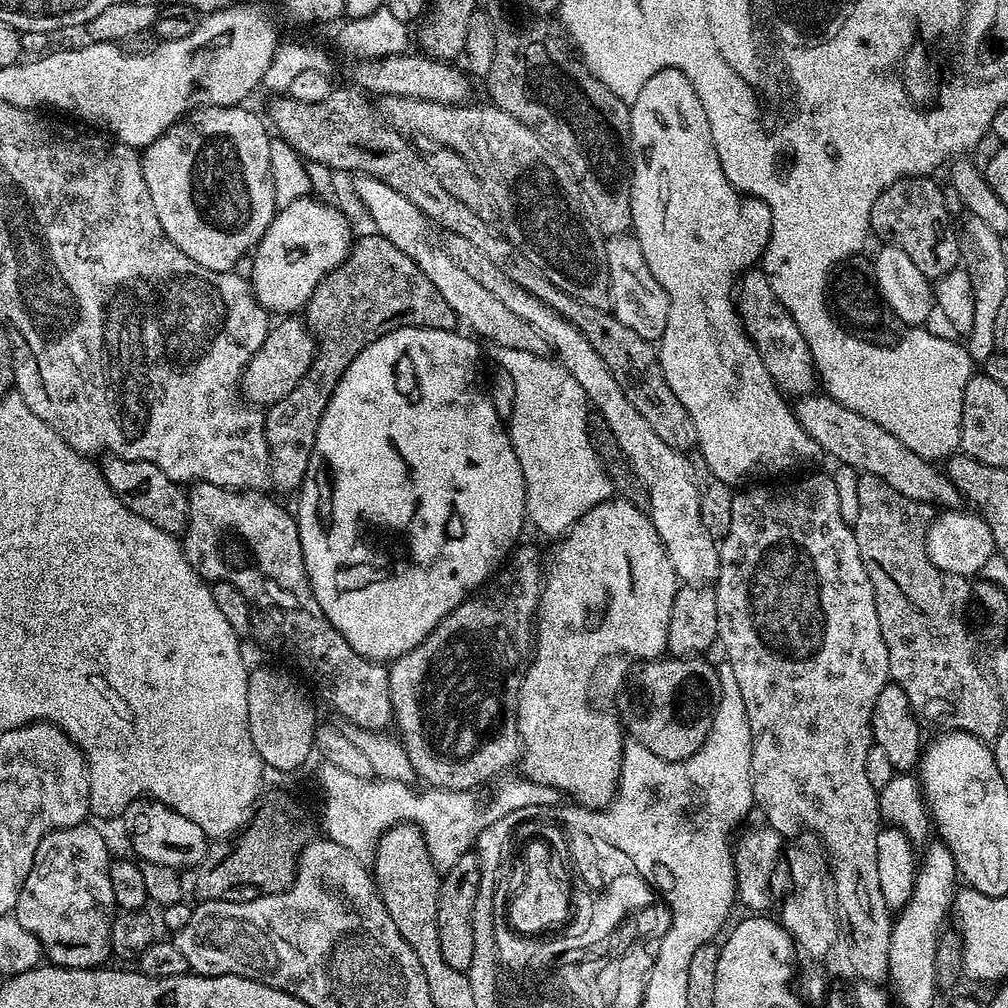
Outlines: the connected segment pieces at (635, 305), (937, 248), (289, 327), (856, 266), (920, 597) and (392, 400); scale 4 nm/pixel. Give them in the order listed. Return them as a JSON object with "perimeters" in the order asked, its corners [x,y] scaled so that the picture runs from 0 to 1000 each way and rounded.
{"perimeters":[[[[626,229],[618,230],[604,235],[599,247],[605,276],[606,311],[630,331],[646,339],[654,338],[665,315],[665,296],[661,288],[657,288],[653,276],[645,272],[645,264],[641,264],[641,256],[637,256],[637,244],[633,236]]],[[[923,175],[897,176],[889,179],[883,186],[877,187],[875,192],[868,197],[864,204],[864,231],[875,237],[877,240],[886,242],[891,247],[899,248],[906,259],[913,258],[910,262],[911,268],[923,280],[928,280],[937,275],[942,268],[951,263],[952,242],[940,216],[938,196],[934,187]]],[[[278,315],[267,324],[260,343],[248,355],[238,372],[236,389],[251,403],[269,403],[275,401],[310,365],[310,356],[313,353],[313,338],[306,322],[298,315]]],[[[850,252],[828,267],[823,278],[823,305],[829,316],[852,337],[885,343],[892,338],[889,336],[893,333],[895,322],[869,286],[869,268],[866,259],[859,255],[860,253]]],[[[857,470],[852,475],[853,477],[849,480],[847,527],[851,538],[851,550],[855,550],[855,558],[859,562],[859,569],[863,573],[867,585],[867,601],[871,605],[871,621],[875,621],[875,633],[879,637],[879,645],[881,646],[881,670],[884,678],[890,679],[899,688],[899,692],[903,694],[903,700],[918,719],[930,718],[930,723],[933,724],[961,726],[963,730],[969,730],[971,734],[977,736],[987,735],[988,729],[998,718],[998,714],[996,714],[998,700],[992,695],[992,690],[984,690],[984,687],[980,687],[980,679],[976,679],[977,675],[972,675],[972,671],[968,671],[968,659],[964,659],[964,647],[960,647],[960,635],[956,635],[956,622],[961,619],[958,614],[959,611],[956,610],[960,607],[960,598],[963,600],[966,595],[966,583],[961,572],[947,571],[941,567],[936,567],[934,563],[927,562],[927,558],[923,558],[923,550],[919,546],[919,530],[927,515],[926,501],[916,500],[907,494],[899,494],[899,490],[891,490],[891,486],[887,486],[887,482],[883,482],[878,476],[870,472]]],[[[393,325],[389,329],[384,329],[379,335],[364,341],[355,351],[355,355],[351,355],[351,359],[347,359],[347,363],[339,371],[335,383],[329,389],[329,394],[323,403],[323,407],[317,412],[317,422],[313,428],[313,438],[310,443],[310,453],[302,471],[302,479],[296,489],[298,501],[292,504],[294,521],[298,527],[302,564],[306,570],[306,576],[310,582],[312,593],[315,597],[315,601],[319,601],[325,616],[338,627],[343,633],[343,637],[347,637],[350,645],[355,649],[359,649],[365,655],[388,657],[395,654],[396,651],[402,651],[407,645],[411,645],[411,641],[418,639],[455,599],[459,599],[461,595],[465,594],[501,559],[502,553],[513,543],[514,537],[512,535],[515,534],[520,520],[522,524],[522,505],[524,499],[522,498],[518,462],[510,450],[510,442],[502,428],[501,418],[491,409],[481,382],[476,382],[476,345],[471,341],[473,338],[467,332],[464,333],[459,333],[456,327],[445,327],[442,325]]]]}

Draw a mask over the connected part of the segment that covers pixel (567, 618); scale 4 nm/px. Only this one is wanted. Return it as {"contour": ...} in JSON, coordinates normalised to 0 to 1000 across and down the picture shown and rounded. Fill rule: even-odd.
{"contour":[[[618,494],[599,496],[589,502],[573,518],[567,521],[559,532],[551,537],[552,545],[548,548],[548,561],[543,561],[542,570],[538,575],[536,597],[530,604],[530,640],[532,644],[526,647],[526,654],[518,667],[516,684],[512,689],[512,723],[516,729],[518,749],[515,751],[516,762],[523,773],[538,776],[542,780],[550,780],[561,791],[568,790],[572,799],[583,804],[598,804],[607,797],[608,788],[615,772],[615,751],[617,749],[617,733],[615,734],[615,718],[611,715],[611,706],[607,703],[607,693],[619,675],[619,670],[627,663],[631,654],[635,657],[654,655],[663,647],[663,626],[665,625],[665,605],[669,605],[669,593],[673,582],[673,572],[665,554],[653,530],[647,521],[647,513],[638,504],[631,504]],[[599,738],[603,744],[603,754],[595,754],[595,758],[587,758],[587,754],[579,754],[579,742],[575,740]]]}

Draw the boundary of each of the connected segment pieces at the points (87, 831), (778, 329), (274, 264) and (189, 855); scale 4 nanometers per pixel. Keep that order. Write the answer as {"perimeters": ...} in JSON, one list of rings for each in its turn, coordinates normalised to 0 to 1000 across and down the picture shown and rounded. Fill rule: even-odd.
{"perimeters":[[[[84,815],[68,821],[55,821],[41,831],[14,902],[16,914],[38,931],[43,947],[47,951],[49,948],[52,951],[49,953],[58,960],[98,960],[111,943],[110,919],[116,900],[107,866],[109,846],[102,827],[89,818]]],[[[743,268],[732,279],[732,309],[741,331],[758,357],[760,367],[779,390],[788,389],[795,394],[811,384],[812,374],[806,363],[806,352],[798,345],[798,332],[794,330],[788,315],[773,298],[764,284],[761,274],[754,268]]],[[[303,196],[293,198],[281,203],[275,209],[274,214],[268,220],[264,232],[252,247],[250,258],[250,274],[248,281],[250,290],[254,293],[254,298],[267,311],[273,312],[294,312],[303,305],[315,280],[319,280],[325,271],[336,266],[337,261],[345,254],[345,247],[350,245],[351,233],[349,226],[345,223],[345,218],[333,206],[328,206],[325,202],[320,202],[317,198]]],[[[150,792],[130,795],[122,803],[122,813],[123,821],[127,824],[127,833],[140,854],[157,855],[157,859],[169,859],[176,863],[190,863],[206,846],[207,826],[202,825],[200,819],[196,819],[196,815],[192,815],[190,811],[177,808],[166,797]]]]}

